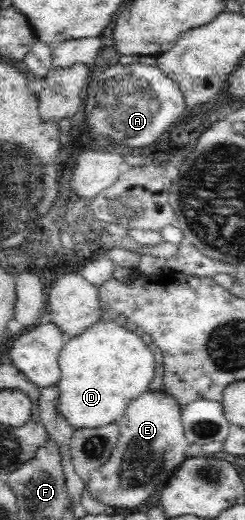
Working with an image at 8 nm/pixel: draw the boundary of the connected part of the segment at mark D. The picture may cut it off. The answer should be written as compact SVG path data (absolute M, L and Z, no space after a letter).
M101 320L66 341L60 352L60 413L76 429L100 428L120 420L128 402L150 390L159 362L157 350L142 340L139 331L128 330L113 320Z

